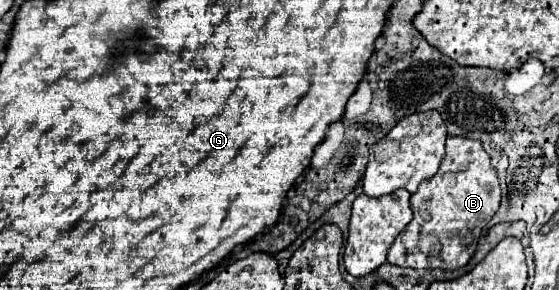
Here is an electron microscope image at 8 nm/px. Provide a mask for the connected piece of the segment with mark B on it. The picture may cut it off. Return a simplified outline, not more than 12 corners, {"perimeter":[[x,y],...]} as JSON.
{"perimeter":[[447,138],[389,250],[409,268],[465,266],[499,208],[479,140]]}

